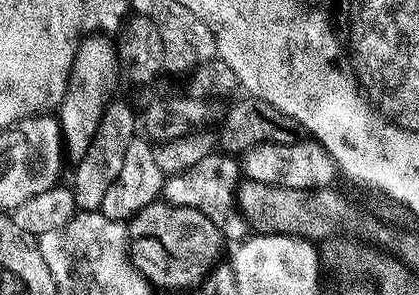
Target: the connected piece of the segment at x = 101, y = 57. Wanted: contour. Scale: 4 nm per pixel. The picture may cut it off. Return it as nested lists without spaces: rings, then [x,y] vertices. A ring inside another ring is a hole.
[[[83,38],[76,43],[69,79],[59,107],[61,134],[65,137],[65,150],[69,153],[70,163],[73,164],[78,162],[83,152],[87,152],[87,147],[91,144],[91,136],[95,136],[95,128],[99,128],[102,112],[109,102],[114,101],[117,74],[119,78],[114,43],[110,39],[108,42],[105,38]]]

